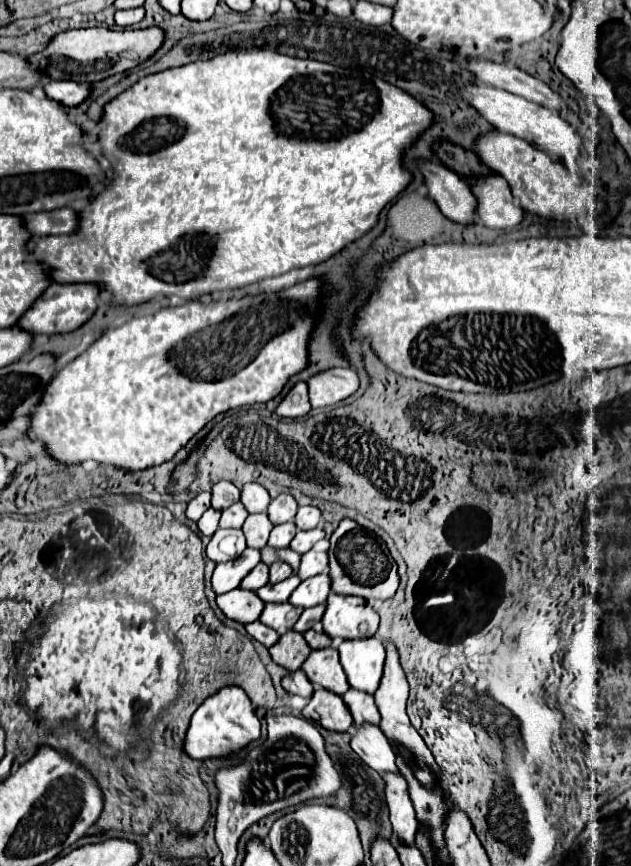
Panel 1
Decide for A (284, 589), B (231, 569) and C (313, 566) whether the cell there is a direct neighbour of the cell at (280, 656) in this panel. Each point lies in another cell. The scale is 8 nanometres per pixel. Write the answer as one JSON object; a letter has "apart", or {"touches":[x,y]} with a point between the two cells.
{"A":"apart","B":"apart","C":"apart"}

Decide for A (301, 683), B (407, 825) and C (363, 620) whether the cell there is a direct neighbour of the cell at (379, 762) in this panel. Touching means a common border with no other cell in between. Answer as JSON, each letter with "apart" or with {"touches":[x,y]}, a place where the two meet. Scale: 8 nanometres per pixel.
{"A":"apart","B":{"touches":[390,772]},"C":"apart"}

